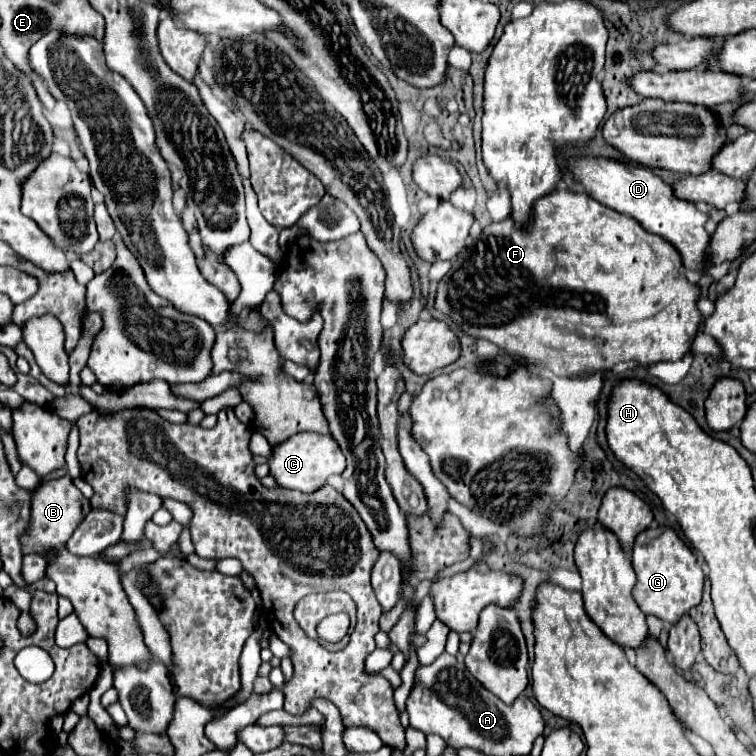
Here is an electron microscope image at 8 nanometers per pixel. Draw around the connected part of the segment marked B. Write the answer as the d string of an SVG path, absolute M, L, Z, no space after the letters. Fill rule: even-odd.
M69 475L43 483L31 497L31 519L29 519L27 529L19 537L23 555L35 553L47 559L45 577L55 581L57 593L65 595L73 603L75 615L79 617L87 633L91 637L107 639L111 665L123 667L123 665L137 663L139 667L145 667L153 657L147 645L143 643L143 633L137 627L135 611L121 587L119 571L127 571L135 563L141 563L141 561L153 563L155 559L160 558L160 555L157 555L155 549L147 549L145 553L139 551L121 559L119 565L111 565L97 557L79 557L79 555L69 553L65 543L69 541L71 533L79 527L79 523L89 511L91 511L89 499L83 497L83 493L73 485L73 479ZM73 565L75 565L75 571L73 571Z

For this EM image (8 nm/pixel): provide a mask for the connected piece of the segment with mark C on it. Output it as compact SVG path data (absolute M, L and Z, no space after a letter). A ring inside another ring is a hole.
M297 433L289 437L281 445L273 447L273 455L269 459L269 475L275 477L277 485L283 489L297 489L303 493L311 493L325 485L327 477L341 475L345 469L345 457L331 435L319 433Z

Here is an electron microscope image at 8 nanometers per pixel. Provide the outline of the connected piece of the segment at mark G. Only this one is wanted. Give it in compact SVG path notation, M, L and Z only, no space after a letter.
M661 529L639 533L633 547L633 569L637 575L633 597L645 615L655 615L673 625L699 605L705 575L693 551L677 537L677 533L661 533Z

